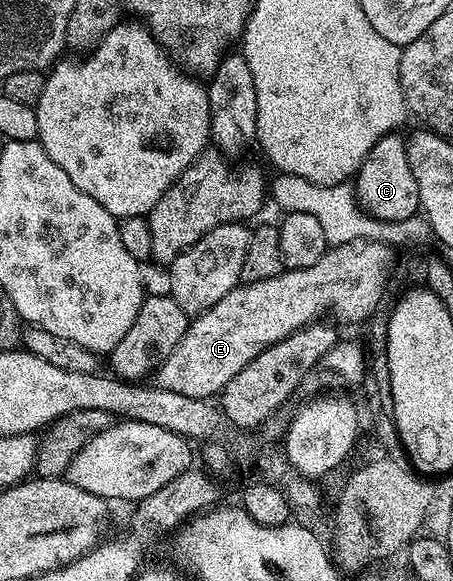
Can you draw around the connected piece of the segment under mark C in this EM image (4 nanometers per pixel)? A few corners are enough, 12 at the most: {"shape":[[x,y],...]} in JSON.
{"shape":[[402,134],[381,137],[354,176],[375,219],[416,218],[417,177]]}

